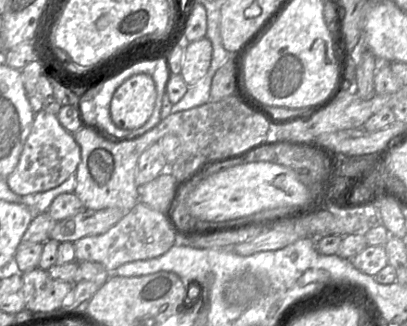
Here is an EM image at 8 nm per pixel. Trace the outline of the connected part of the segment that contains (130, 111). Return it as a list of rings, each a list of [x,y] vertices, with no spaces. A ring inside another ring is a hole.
[[[150,75],[131,76],[112,97],[110,115],[113,123],[125,131],[141,128],[154,111],[156,97],[156,85]]]

